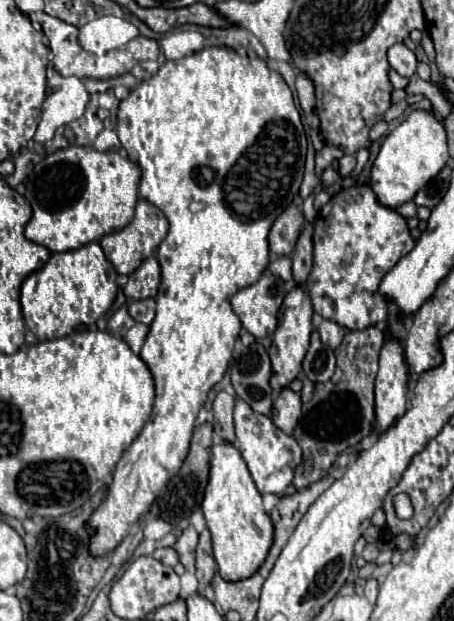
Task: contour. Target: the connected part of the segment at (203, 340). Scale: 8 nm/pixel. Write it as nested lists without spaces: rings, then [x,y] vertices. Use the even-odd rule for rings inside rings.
[[[192,24],[181,26],[183,30],[184,27],[195,27],[205,36],[218,37],[219,44],[207,46],[199,54],[187,54],[189,58],[183,60],[167,60],[165,54],[159,54],[157,62],[163,65],[159,72],[133,88],[119,104],[117,114],[117,136],[121,146],[127,150],[129,160],[141,170],[139,194],[163,210],[169,220],[169,232],[157,248],[161,264],[161,286],[155,296],[157,314],[139,354],[155,380],[155,406],[137,440],[117,462],[105,500],[87,520],[87,526],[93,530],[89,538],[89,556],[93,558],[113,552],[129,534],[131,524],[137,524],[149,512],[159,492],[179,472],[189,452],[199,408],[207,400],[209,390],[223,378],[241,330],[241,322],[231,310],[231,296],[241,288],[255,284],[267,268],[267,234],[271,222],[291,204],[291,182],[297,178],[297,172],[303,176],[305,166],[307,140],[301,116],[281,74],[269,70],[248,46],[239,50],[227,48],[229,29]],[[249,188],[255,190],[259,198],[249,196]]]

